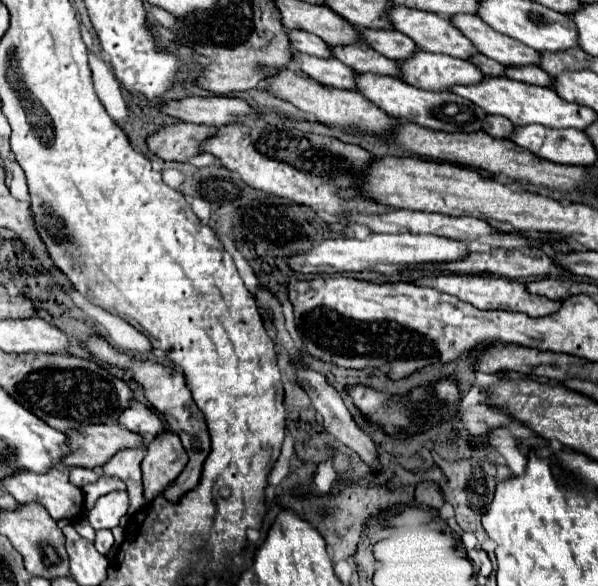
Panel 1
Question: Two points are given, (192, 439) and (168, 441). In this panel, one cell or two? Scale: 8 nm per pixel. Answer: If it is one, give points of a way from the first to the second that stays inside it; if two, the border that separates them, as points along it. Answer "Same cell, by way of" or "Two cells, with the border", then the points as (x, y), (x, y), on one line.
Two cells, with the border (162, 495), (165, 488), (168, 488), (169, 484), (172, 484), (179, 477), (179, 474), (185, 469), (188, 462), (188, 456), (179, 435), (170, 430)

